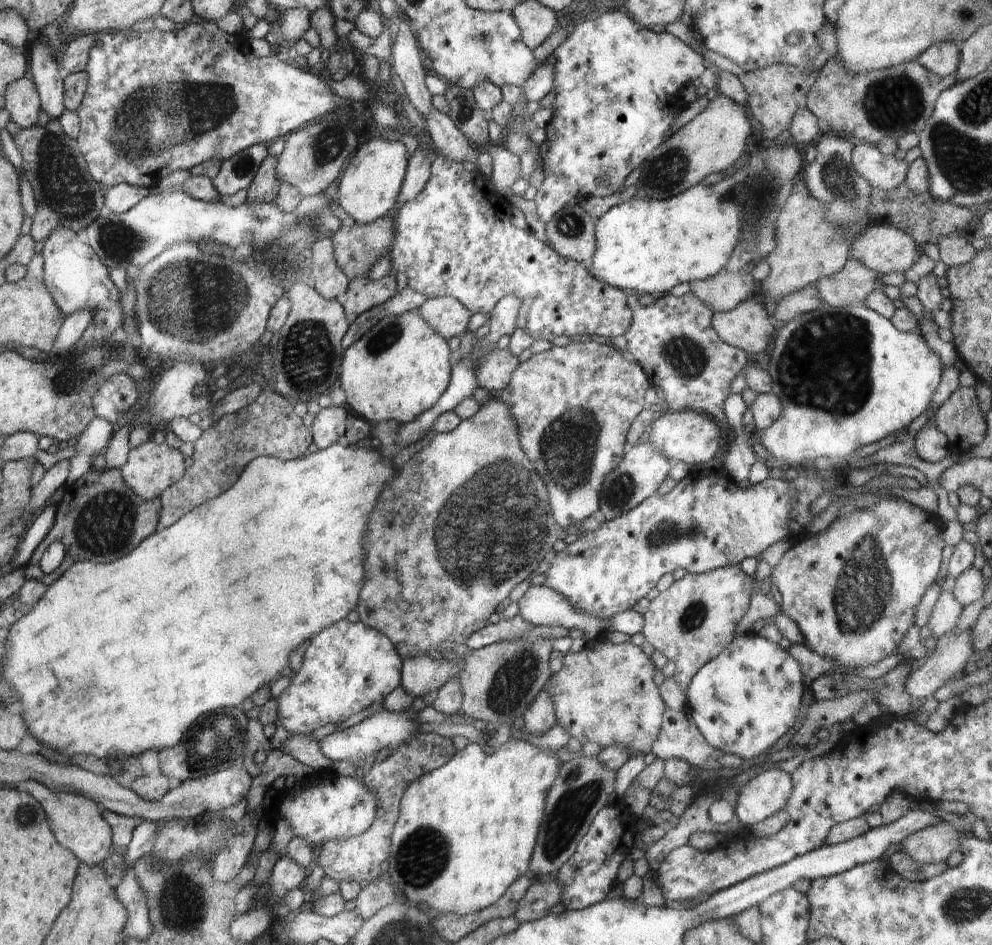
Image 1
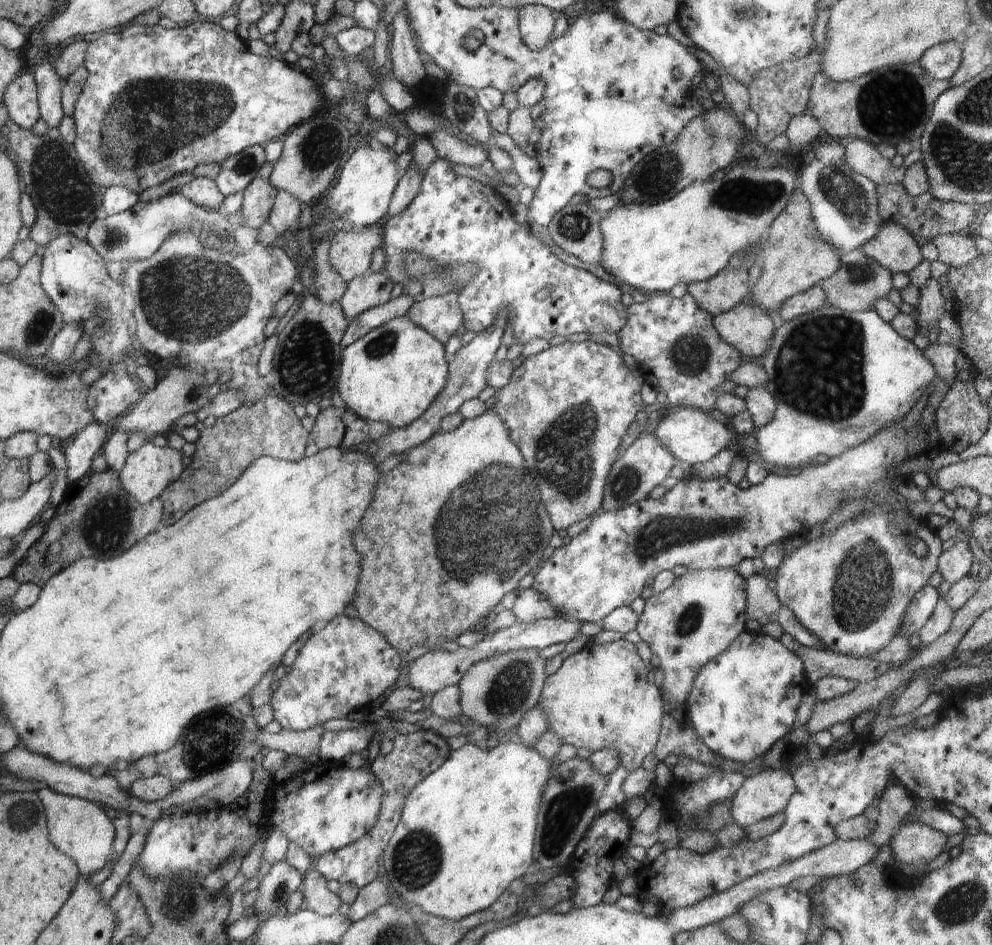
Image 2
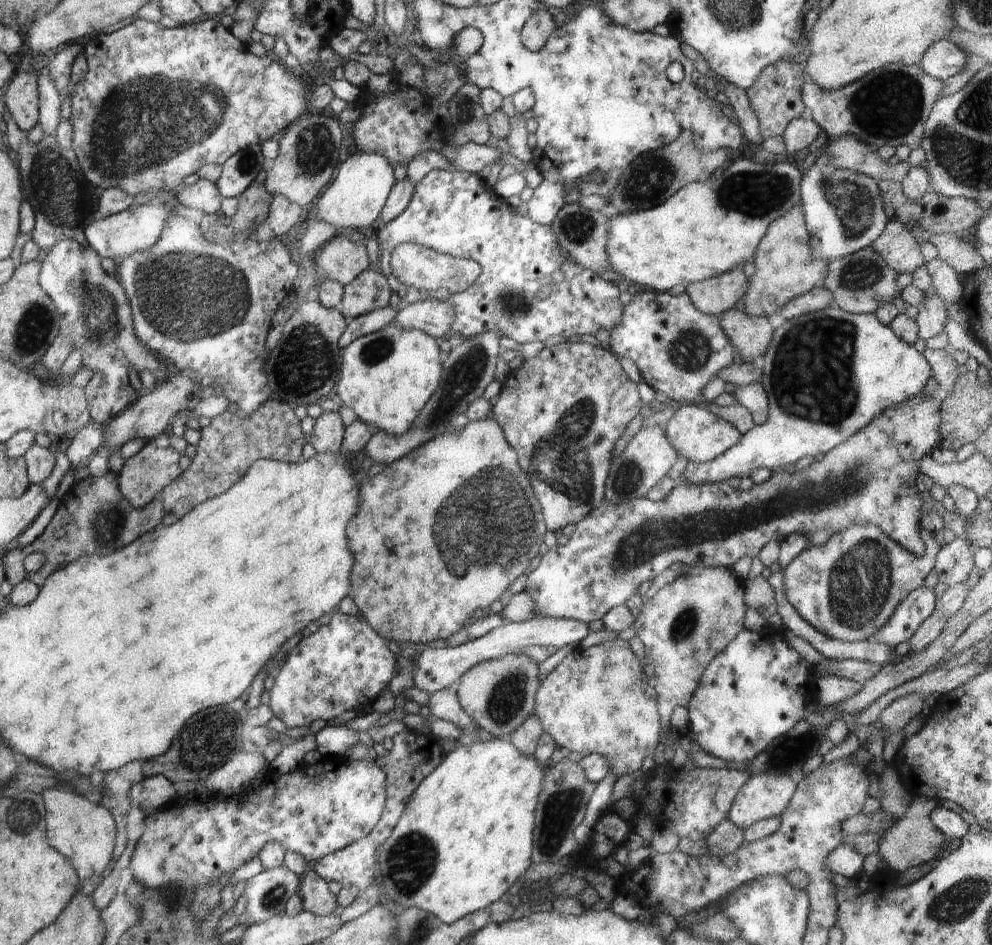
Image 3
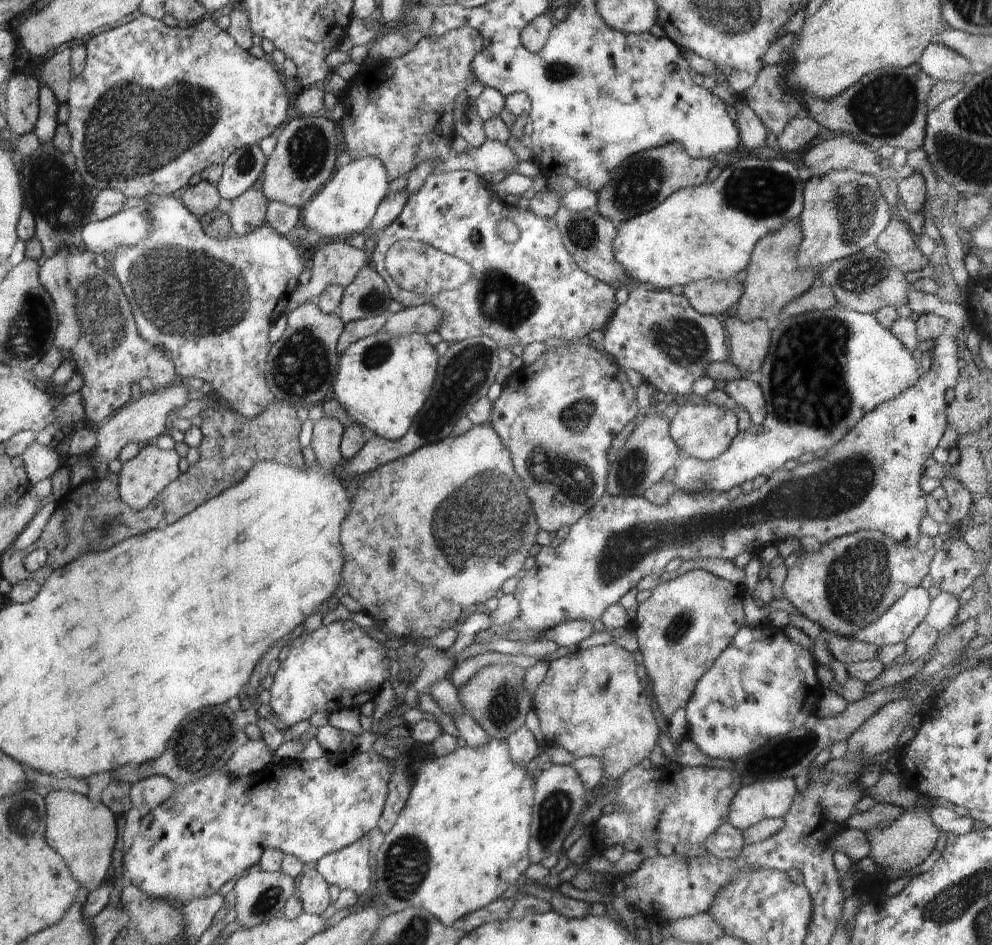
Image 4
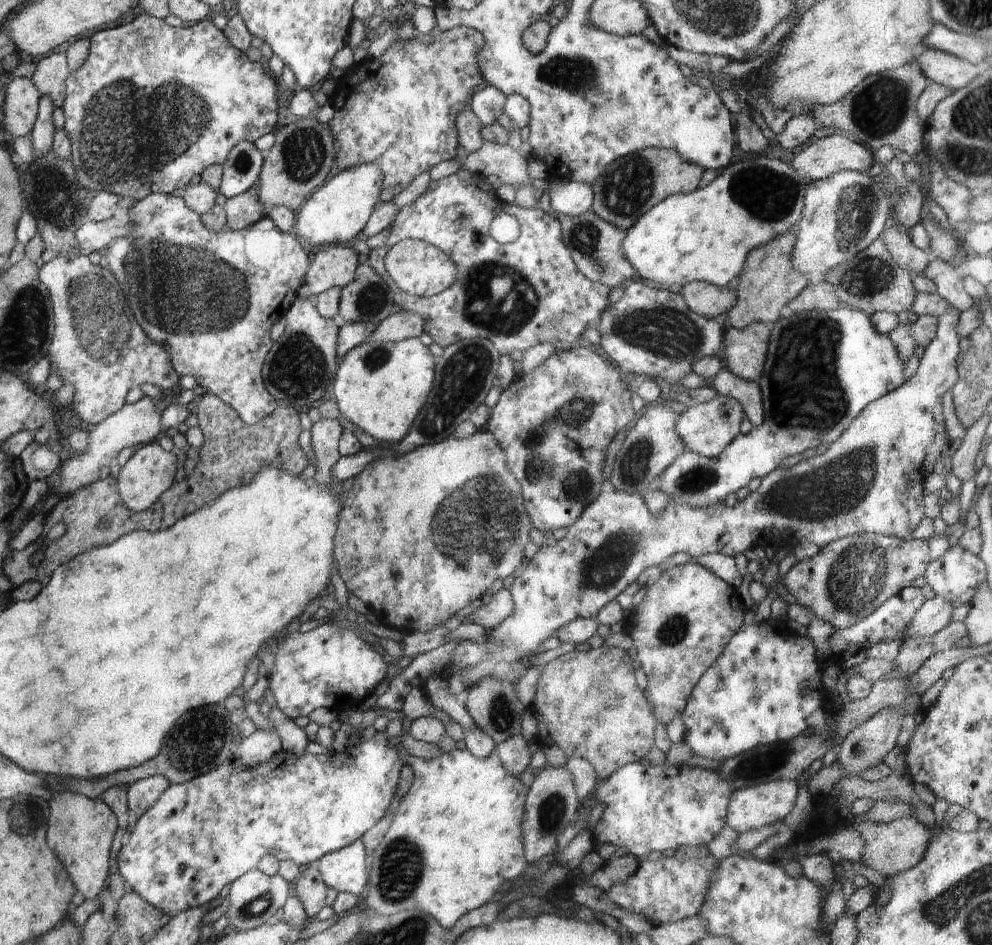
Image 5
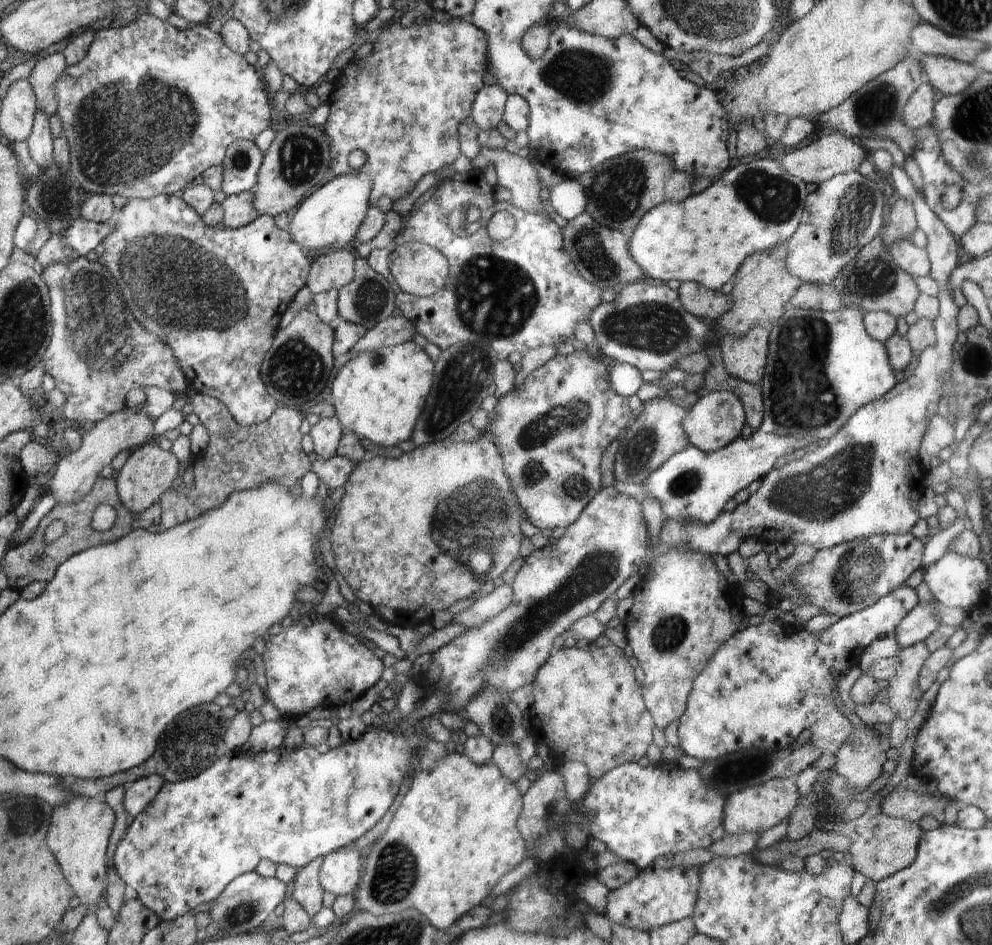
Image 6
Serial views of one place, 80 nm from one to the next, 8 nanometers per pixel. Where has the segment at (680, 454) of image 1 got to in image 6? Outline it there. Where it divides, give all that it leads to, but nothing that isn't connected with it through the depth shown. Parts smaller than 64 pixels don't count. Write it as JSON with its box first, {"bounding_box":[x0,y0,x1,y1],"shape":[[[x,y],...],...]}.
{"bounding_box":[682,391,746,452],"shape":[[[712,391],[703,394],[698,402],[688,409],[688,414],[684,416],[682,422],[689,444],[703,452],[714,452],[728,446],[741,437],[744,425],[746,425],[746,420],[742,402],[737,394],[729,391]]]}

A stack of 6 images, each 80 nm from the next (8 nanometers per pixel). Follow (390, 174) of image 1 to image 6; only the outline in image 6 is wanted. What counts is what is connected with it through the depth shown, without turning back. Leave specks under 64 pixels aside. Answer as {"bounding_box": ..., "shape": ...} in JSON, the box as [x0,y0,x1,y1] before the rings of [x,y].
{"bounding_box":[287,174,372,253],"shape":[[[368,174],[332,177],[329,184],[318,188],[301,208],[290,214],[290,224],[287,229],[290,237],[299,247],[313,253],[352,247],[372,206],[372,189],[372,180]]]}

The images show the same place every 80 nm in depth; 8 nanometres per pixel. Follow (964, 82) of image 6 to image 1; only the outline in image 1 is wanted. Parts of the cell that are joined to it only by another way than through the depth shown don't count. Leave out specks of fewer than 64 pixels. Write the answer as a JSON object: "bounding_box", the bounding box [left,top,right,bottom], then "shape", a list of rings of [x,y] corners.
{"bounding_box":[915,41,960,76],"shape":[[[946,41],[931,44],[915,60],[936,75],[948,76],[959,67],[960,55],[960,45]]]}

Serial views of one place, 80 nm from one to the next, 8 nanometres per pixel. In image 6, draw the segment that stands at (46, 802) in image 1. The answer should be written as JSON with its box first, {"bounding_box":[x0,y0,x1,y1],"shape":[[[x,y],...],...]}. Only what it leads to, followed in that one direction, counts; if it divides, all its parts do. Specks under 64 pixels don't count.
{"bounding_box":[50,795,115,909],"shape":[[[70,795],[66,804],[53,808],[54,828],[50,828],[50,848],[58,856],[58,864],[65,880],[73,889],[80,904],[94,909],[94,902],[106,888],[106,846],[114,828],[115,814],[104,802],[83,795]]]}

